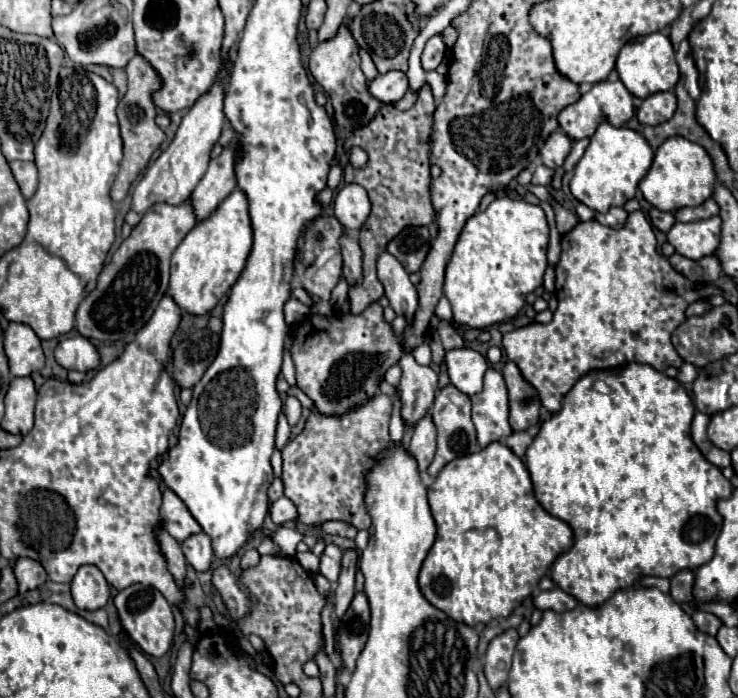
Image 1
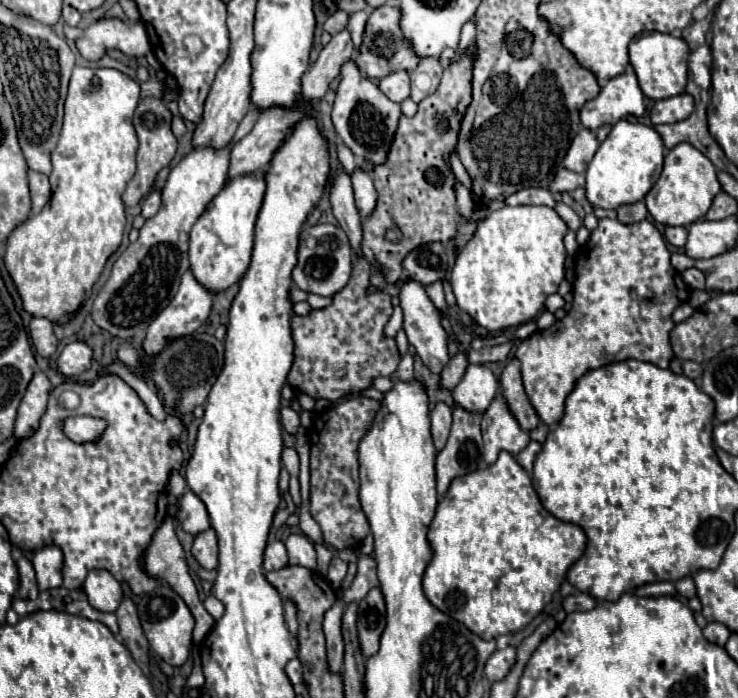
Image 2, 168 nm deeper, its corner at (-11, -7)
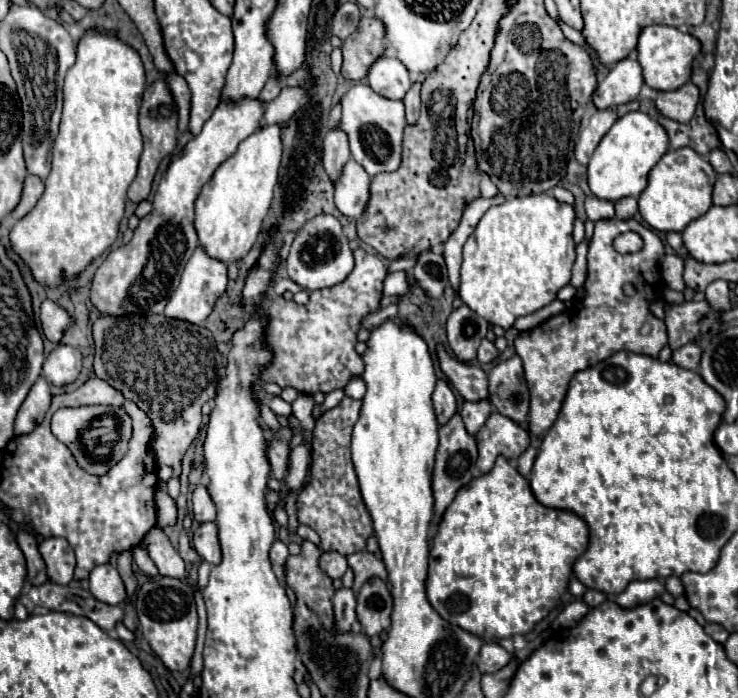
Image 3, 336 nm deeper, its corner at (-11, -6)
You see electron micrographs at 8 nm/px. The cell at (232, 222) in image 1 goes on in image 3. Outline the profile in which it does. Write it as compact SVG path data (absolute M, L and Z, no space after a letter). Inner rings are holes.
M279 124L261 126L237 146L235 154L231 154L203 186L195 204L195 228L207 254L223 258L223 262L235 262L235 258L243 258L243 254L251 250L271 206L281 152Z

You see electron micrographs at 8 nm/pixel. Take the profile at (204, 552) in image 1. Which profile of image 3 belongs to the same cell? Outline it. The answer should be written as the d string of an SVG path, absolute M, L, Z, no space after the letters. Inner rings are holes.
M203 522L193 532L193 546L201 558L205 558L211 564L219 564L221 562L221 548L219 548L219 538L217 538L217 524Z

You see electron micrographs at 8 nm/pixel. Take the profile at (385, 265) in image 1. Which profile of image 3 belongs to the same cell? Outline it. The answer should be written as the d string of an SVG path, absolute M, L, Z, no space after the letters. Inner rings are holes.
M437 348L441 370L451 382L451 386L463 396L467 402L479 402L479 400L489 400L487 396L487 374L469 364L459 364L457 360L449 358L449 354L443 348Z

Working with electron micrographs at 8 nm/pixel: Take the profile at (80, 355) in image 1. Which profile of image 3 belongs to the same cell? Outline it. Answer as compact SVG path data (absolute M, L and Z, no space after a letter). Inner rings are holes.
M59 344L45 360L43 364L43 376L47 378L47 382L51 382L53 386L67 386L71 382L77 380L79 372L81 372L81 352L73 346L67 344Z

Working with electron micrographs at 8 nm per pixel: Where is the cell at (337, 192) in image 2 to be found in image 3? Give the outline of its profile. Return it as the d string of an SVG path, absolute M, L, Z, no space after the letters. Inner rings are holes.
M339 124L327 132L325 146L323 146L323 166L325 166L327 174L331 176L331 180L335 180L339 176L339 170L341 170L343 162L347 162L347 158L351 158L349 140L347 140L345 130Z

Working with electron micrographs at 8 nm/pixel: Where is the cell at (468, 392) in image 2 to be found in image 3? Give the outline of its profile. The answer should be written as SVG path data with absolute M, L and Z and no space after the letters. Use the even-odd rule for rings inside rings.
M465 402L461 408L461 418L465 422L465 428L471 436L479 432L479 428L487 422L489 414L493 412L489 402Z

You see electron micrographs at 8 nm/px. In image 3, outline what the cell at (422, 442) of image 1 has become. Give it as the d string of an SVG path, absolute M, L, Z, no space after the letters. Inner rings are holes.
M437 380L435 392L433 392L433 406L435 406L439 424L445 424L457 412L457 400L447 380Z

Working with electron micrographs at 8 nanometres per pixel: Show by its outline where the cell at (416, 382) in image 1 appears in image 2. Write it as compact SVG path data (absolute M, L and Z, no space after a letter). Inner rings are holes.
M461 353L455 355L455 357L445 365L445 369L441 371L441 387L453 391L455 385L461 381L463 373L465 373L465 367L467 367L467 357L461 355Z

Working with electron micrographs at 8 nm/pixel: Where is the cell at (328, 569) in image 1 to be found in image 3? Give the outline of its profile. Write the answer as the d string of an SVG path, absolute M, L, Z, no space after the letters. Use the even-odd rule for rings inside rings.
M323 552L319 558L319 566L327 576L331 576L335 580L335 578L341 578L345 574L347 558L341 556L339 552Z

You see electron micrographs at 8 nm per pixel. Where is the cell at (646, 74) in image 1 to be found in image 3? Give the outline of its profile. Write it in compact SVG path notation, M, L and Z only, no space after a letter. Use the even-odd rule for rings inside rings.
M655 24L641 32L637 52L639 52L637 60L643 68L643 78L645 78L647 86L651 86L655 90L677 90L679 86L683 86L683 82L687 82L691 78L691 70L693 70L691 64L697 58L697 54L701 52L701 42L695 36L681 32L673 26Z

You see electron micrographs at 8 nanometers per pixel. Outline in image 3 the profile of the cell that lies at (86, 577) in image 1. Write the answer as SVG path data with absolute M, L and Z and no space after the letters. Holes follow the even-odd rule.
M101 564L91 570L89 590L95 598L99 598L101 602L107 602L107 604L123 604L127 598L125 584L123 584L117 568L111 564Z

